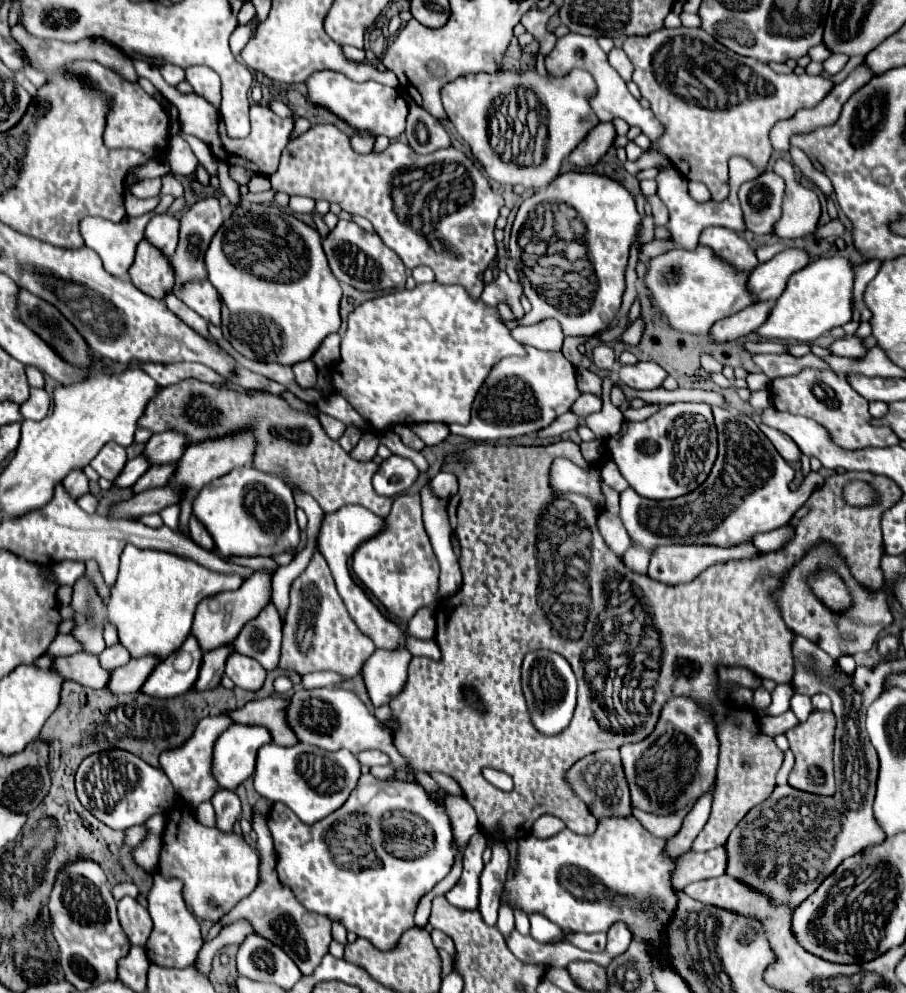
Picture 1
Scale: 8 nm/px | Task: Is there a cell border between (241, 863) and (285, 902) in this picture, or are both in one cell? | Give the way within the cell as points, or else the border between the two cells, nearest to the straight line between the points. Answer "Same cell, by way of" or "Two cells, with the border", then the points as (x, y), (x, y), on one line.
Two cells, with the border (219, 923), (234, 906), (238, 905), (240, 900), (249, 896), (258, 885), (259, 854), (256, 849)

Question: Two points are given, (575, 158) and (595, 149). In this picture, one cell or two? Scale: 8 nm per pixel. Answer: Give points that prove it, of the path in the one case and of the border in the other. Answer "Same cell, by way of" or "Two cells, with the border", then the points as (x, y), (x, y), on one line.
Same cell, by way of (585, 152)

